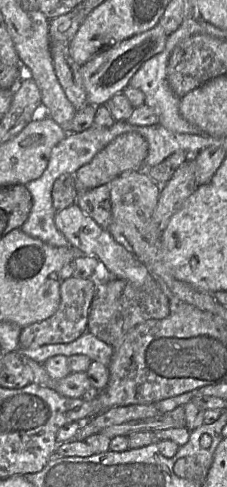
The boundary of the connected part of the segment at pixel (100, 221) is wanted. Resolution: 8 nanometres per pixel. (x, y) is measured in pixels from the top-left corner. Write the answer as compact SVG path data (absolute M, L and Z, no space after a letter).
M109 184L79 192L76 204L85 214L94 219L99 226L110 231L113 216Z

